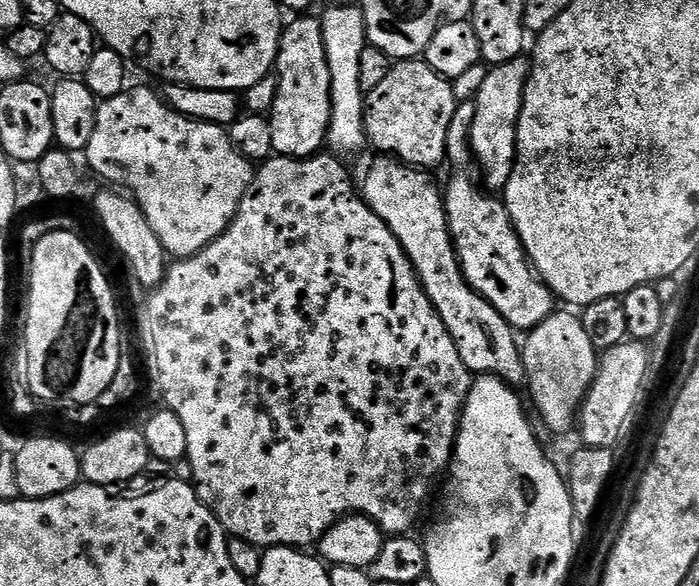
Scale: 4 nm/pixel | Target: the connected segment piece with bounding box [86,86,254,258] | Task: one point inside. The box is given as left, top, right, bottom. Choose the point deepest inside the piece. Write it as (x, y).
(188, 178)

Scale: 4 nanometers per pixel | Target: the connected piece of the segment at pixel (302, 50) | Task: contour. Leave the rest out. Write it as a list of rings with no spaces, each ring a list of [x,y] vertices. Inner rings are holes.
[[[300,14],[293,20],[296,21],[280,33],[280,53],[276,55],[274,69],[278,77],[276,101],[270,119],[275,155],[304,160],[325,147],[328,128],[332,125],[330,66],[326,62],[326,42],[319,19],[312,14]]]

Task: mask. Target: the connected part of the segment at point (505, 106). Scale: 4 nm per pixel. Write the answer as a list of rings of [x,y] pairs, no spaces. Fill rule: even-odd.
[[[523,55],[510,62],[489,67],[486,80],[475,96],[477,110],[468,142],[475,163],[477,165],[480,163],[480,172],[484,175],[482,184],[485,189],[503,190],[510,182],[510,174],[516,161],[516,127],[522,114],[529,67],[529,61]]]

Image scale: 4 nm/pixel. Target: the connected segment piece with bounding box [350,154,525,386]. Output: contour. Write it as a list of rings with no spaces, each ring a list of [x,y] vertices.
[[[360,154],[355,157],[356,165],[351,165],[350,171],[356,186],[356,191],[364,199],[365,204],[386,222],[386,226],[398,238],[402,250],[407,254],[412,269],[416,272],[420,284],[424,288],[428,301],[442,318],[450,338],[454,338],[454,346],[458,346],[458,354],[468,371],[482,376],[496,376],[509,386],[520,386],[525,383],[524,366],[522,363],[522,344],[517,333],[502,318],[486,298],[482,298],[468,285],[464,272],[460,268],[460,260],[456,257],[456,246],[452,243],[452,233],[448,231],[448,214],[444,211],[442,188],[436,185],[431,171],[413,168],[410,164],[401,164],[395,158],[384,154]]]

